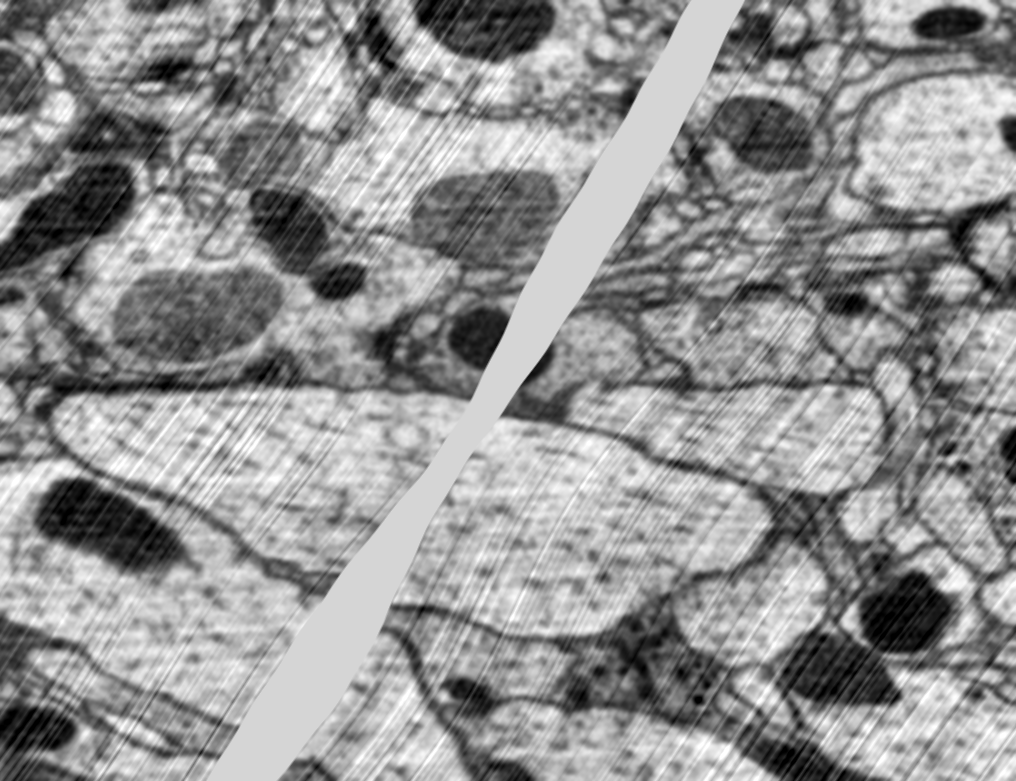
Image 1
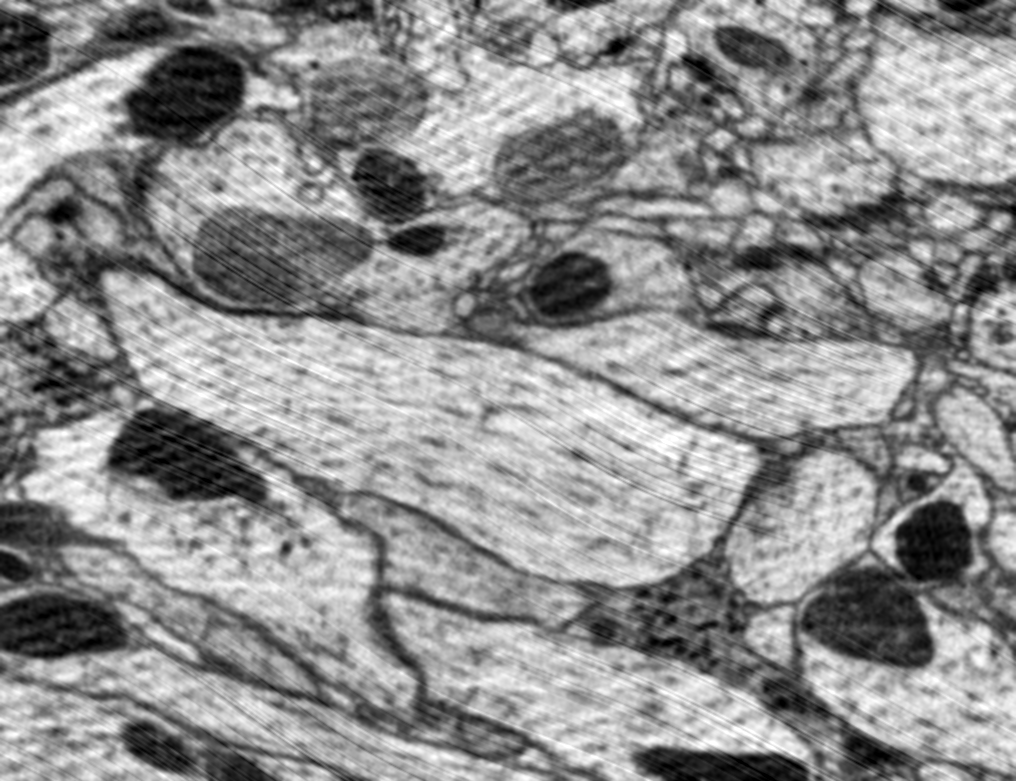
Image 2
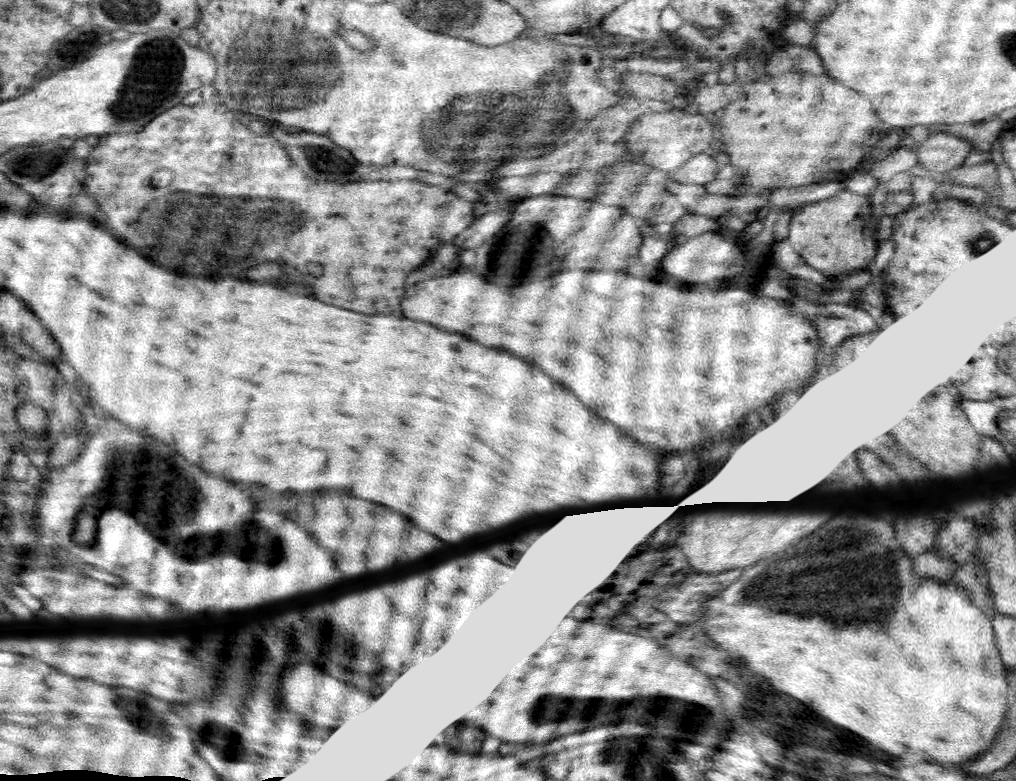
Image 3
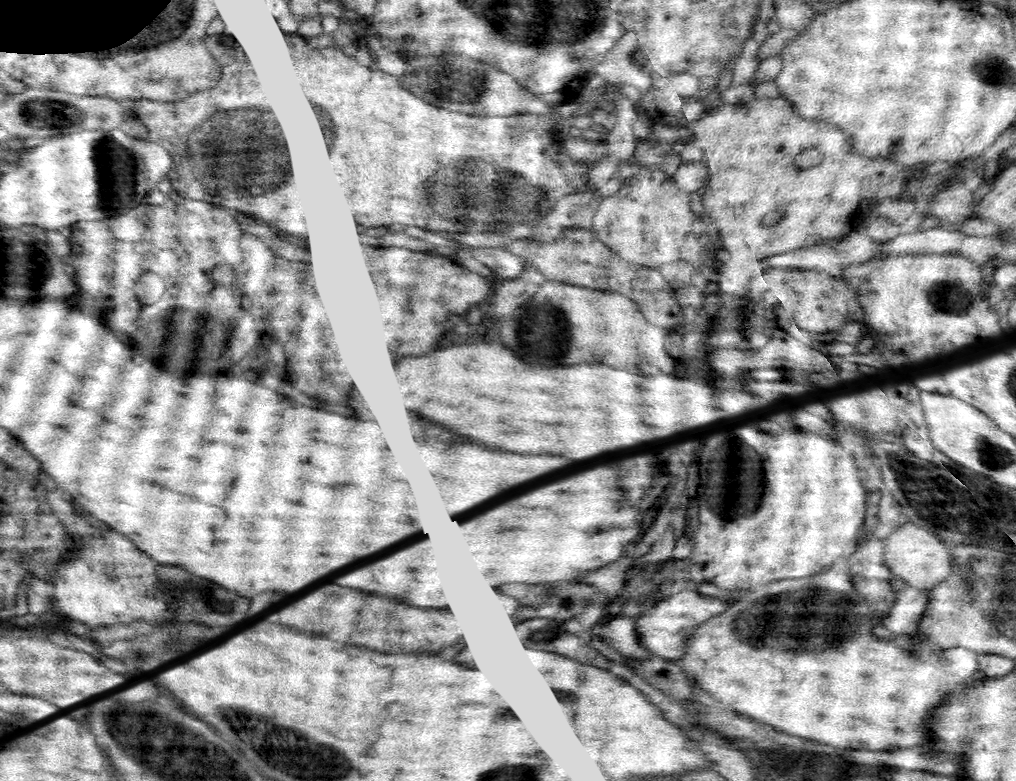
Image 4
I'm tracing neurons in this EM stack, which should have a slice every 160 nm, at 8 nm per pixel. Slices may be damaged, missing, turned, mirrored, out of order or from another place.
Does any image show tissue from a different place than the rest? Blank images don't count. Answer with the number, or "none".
none

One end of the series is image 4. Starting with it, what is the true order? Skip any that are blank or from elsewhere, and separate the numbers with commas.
4, 3, 2, 1

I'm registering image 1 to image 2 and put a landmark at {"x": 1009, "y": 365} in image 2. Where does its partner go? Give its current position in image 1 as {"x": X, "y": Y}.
{"x": 960, "y": 399}

